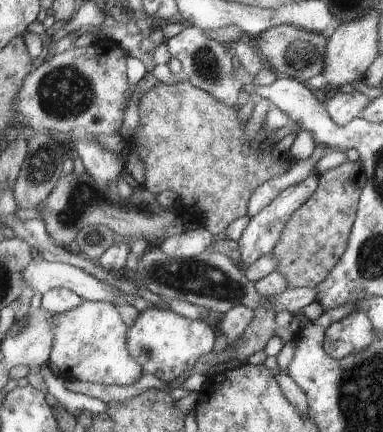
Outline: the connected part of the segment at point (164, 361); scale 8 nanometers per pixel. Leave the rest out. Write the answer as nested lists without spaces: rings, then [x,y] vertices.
[[[146,308],[138,314],[138,318],[127,326],[126,348],[128,354],[140,364],[143,373],[168,383],[180,376],[187,378],[192,372],[194,363],[200,356],[213,350],[215,341],[212,324],[205,320],[189,320],[178,316],[169,309]]]

